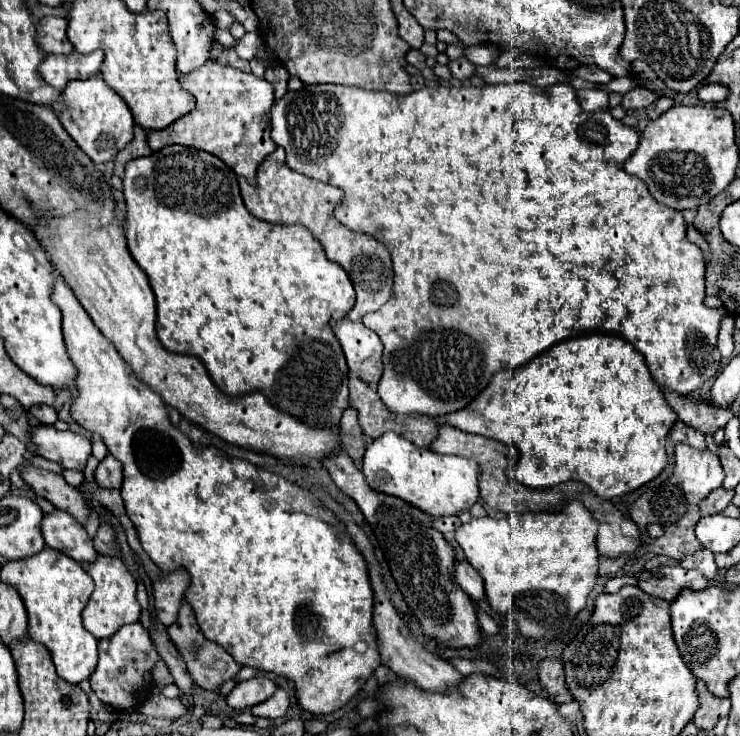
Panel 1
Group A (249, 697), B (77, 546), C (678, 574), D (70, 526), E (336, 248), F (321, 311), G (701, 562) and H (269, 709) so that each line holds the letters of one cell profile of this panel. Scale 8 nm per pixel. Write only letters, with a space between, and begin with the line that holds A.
A
B D
C
E
F
G
H

